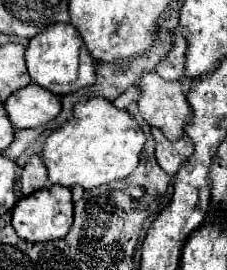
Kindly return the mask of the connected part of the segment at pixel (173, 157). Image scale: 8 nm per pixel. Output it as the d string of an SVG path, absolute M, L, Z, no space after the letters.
M151 128L151 132L155 138L155 156L157 156L159 166L165 170L165 174L175 176L179 172L181 164L187 162L189 156L193 154L193 144L191 144L189 136L183 136L177 142L169 142L161 134L161 130Z

